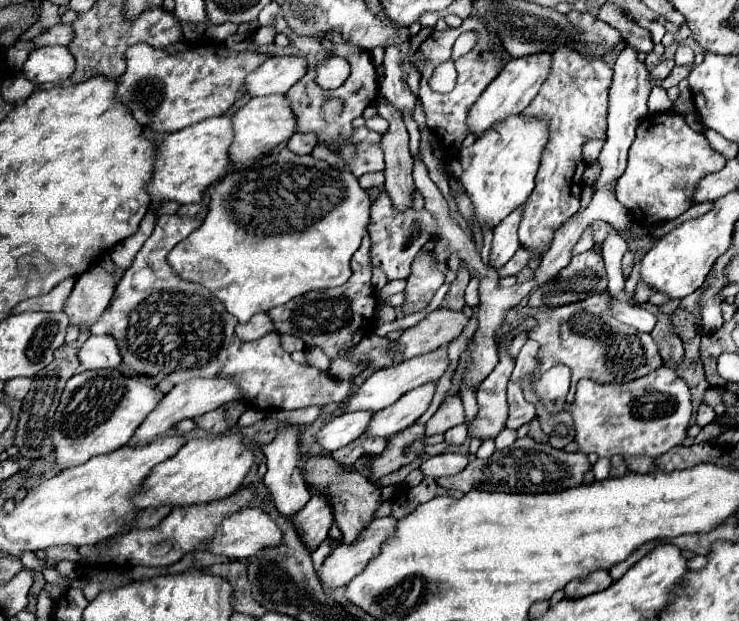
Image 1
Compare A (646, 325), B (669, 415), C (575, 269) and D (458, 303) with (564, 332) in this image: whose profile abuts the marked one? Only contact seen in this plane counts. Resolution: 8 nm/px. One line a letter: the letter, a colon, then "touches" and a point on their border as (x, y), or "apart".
A: touches (623, 323)
B: touches (609, 383)
C: touches (576, 300)
D: apart

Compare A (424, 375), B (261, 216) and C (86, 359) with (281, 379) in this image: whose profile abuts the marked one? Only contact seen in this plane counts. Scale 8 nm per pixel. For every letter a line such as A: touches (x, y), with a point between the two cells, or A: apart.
A: touches (348, 397)
B: touches (197, 282)
C: touches (116, 343)

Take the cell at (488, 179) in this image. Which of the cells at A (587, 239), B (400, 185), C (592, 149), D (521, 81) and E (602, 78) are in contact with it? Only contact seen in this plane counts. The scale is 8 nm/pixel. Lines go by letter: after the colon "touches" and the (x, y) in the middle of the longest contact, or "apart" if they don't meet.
A: apart
B: apart
C: apart
D: touches (498, 124)
E: touches (541, 151)

